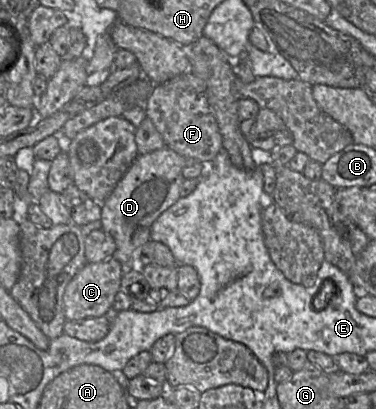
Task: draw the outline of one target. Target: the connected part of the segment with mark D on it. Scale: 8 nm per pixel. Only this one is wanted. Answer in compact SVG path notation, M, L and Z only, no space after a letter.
M167 147L138 155L102 203L101 229L114 238L116 251L113 257L123 265L123 273L132 268L133 252L151 240L150 231L155 220L180 199L185 162L186 157Z

